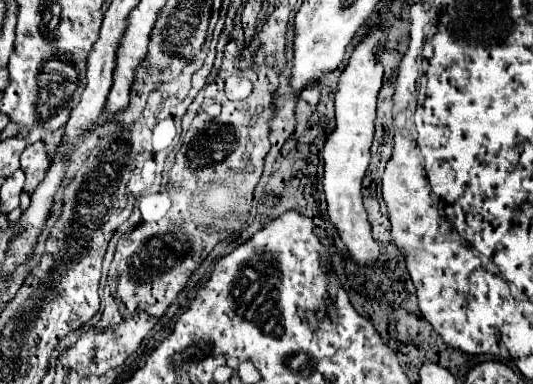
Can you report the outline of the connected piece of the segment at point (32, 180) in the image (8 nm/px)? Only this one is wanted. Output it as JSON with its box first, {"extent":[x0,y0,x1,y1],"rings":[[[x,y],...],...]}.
{"extent":[21,140,49,194],"rings":[[[43,140],[31,144],[31,146],[27,146],[23,150],[23,154],[21,154],[21,170],[27,176],[25,192],[29,192],[29,194],[35,192],[35,188],[43,180],[47,168],[49,168],[49,152],[47,152]]]}

